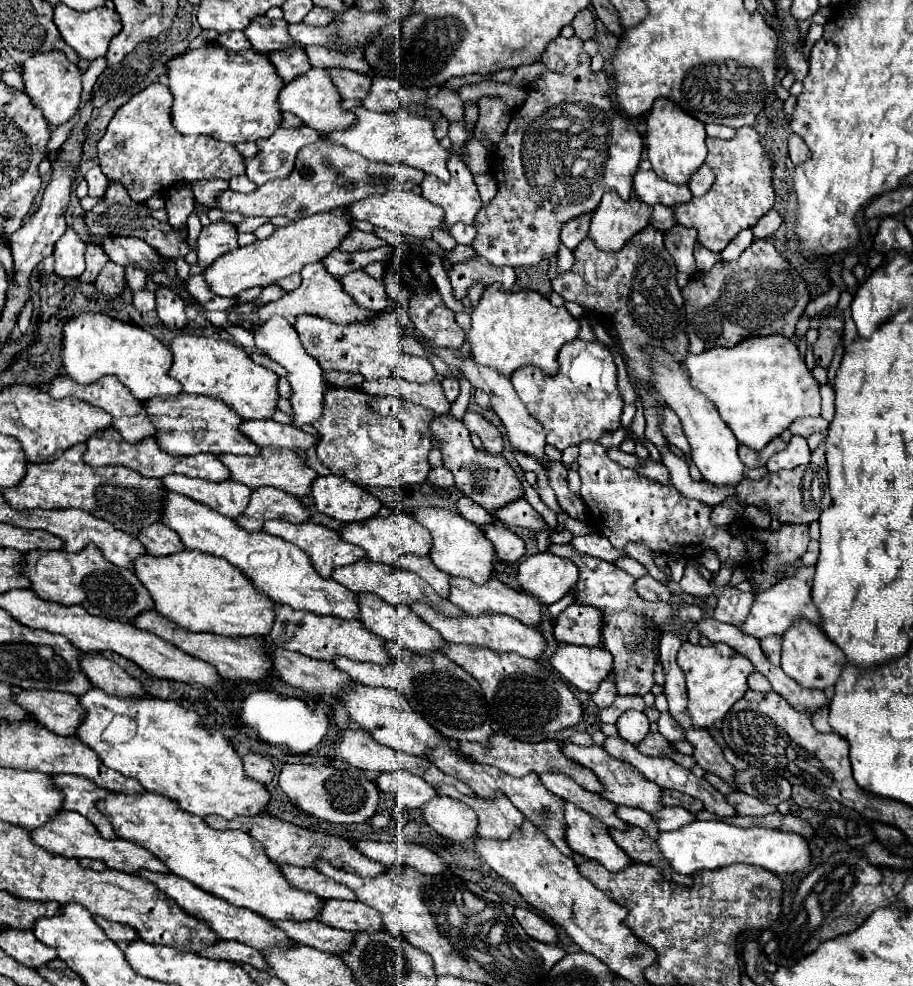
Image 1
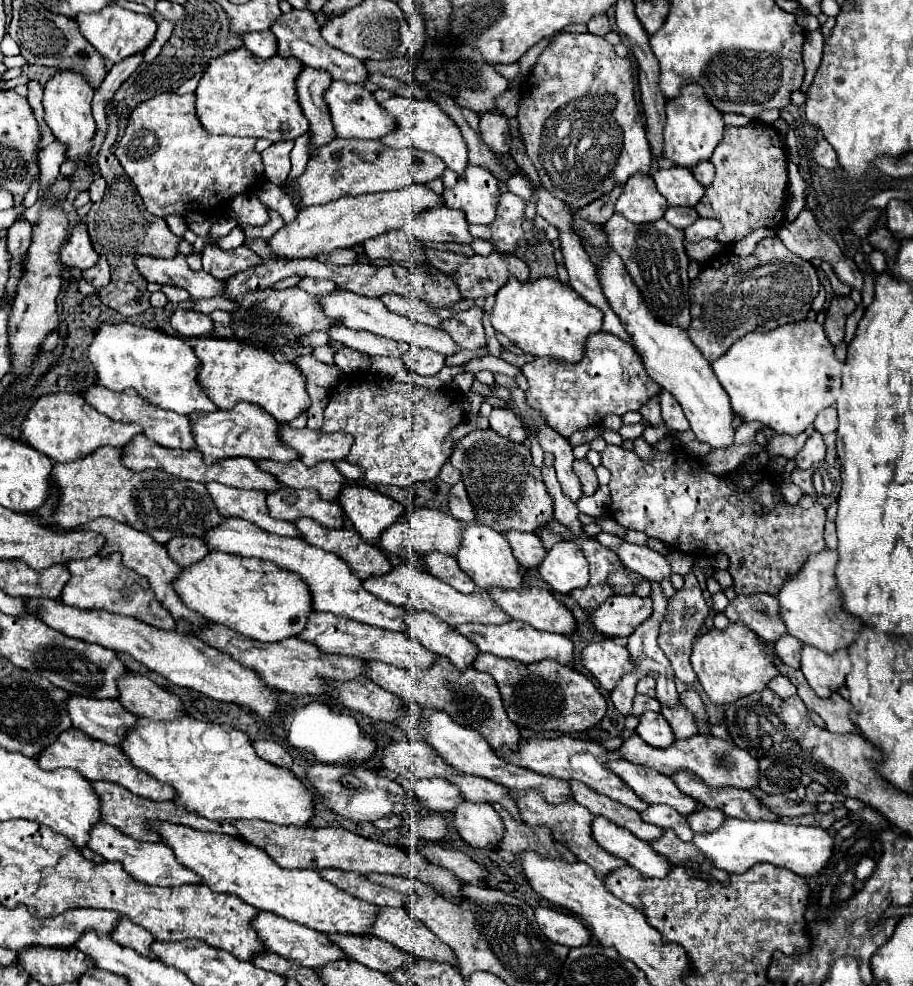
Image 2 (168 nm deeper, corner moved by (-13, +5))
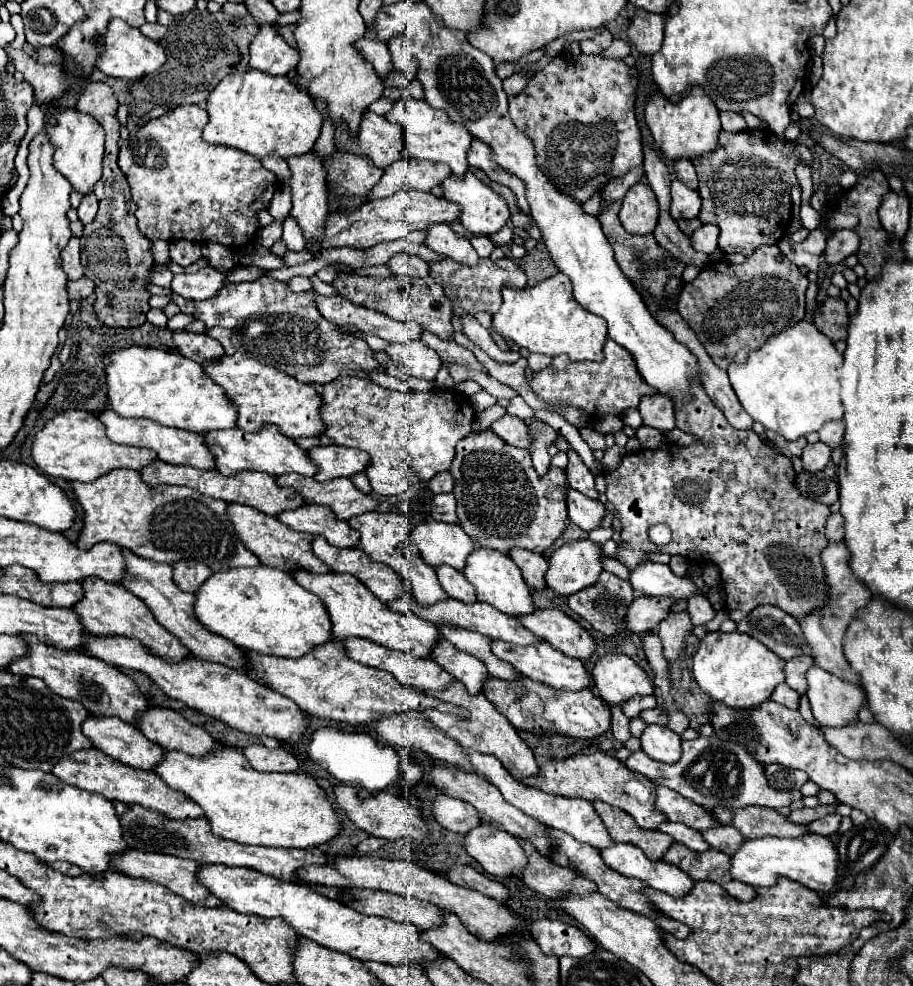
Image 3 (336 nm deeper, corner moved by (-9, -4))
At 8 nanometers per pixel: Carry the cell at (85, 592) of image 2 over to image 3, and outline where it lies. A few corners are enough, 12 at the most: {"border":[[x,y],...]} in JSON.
{"border":[[81,581],[73,609],[91,635],[139,639],[167,661],[189,655],[123,585]]}

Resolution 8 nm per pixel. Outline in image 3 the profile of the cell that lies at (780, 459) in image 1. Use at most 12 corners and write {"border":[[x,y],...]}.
{"border":[[821,441],[801,455],[805,471],[821,471],[831,459],[831,447]]}

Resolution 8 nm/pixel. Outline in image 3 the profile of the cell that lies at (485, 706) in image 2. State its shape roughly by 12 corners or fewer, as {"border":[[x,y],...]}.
{"border":[[453,681],[425,691],[469,719],[423,715],[465,747],[495,755],[517,779],[537,775],[531,749],[483,693]]}

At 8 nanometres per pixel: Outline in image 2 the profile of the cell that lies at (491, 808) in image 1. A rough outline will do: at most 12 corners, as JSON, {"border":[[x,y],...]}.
{"border":[[507,812],[501,850],[537,852],[565,862],[577,858],[551,838],[549,828],[529,828]]}

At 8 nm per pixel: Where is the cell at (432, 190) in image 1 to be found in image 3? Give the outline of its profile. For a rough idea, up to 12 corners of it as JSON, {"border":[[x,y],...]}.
{"border":[[471,171],[451,175],[443,197],[461,207],[459,223],[493,235],[509,219],[507,203]]}

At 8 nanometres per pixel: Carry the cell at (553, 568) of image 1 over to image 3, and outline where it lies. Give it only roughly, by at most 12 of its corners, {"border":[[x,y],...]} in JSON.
{"border":[[589,539],[559,547],[545,573],[557,595],[599,579],[601,549]]}

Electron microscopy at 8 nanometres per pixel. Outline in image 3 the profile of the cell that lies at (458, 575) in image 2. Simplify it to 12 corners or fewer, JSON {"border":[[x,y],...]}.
{"border":[[437,567],[449,597],[475,601],[475,587],[453,567]]}

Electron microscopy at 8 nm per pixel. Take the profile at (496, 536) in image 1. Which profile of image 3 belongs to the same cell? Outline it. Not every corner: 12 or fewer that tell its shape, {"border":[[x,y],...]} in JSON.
{"border":[[511,549],[531,589],[545,587],[547,561],[527,549]]}

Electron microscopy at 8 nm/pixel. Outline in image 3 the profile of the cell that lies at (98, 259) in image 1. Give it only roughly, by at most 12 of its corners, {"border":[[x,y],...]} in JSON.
{"border":[[89,277],[67,283],[69,299],[87,299],[95,293]]}

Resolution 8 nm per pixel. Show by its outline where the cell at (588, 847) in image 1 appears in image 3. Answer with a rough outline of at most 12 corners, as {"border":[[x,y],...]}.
{"border":[[615,841],[601,857],[617,873],[681,897],[693,879],[665,861],[651,861],[631,843]]}

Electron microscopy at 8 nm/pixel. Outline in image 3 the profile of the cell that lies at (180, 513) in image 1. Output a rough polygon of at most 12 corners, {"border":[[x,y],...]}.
{"border":[[289,569],[337,639],[429,657],[439,629],[387,609],[353,575]]}

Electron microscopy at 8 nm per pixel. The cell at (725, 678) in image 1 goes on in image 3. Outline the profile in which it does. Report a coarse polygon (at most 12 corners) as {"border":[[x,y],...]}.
{"border":[[707,633],[693,655],[703,693],[767,701],[783,659],[741,633]]}

